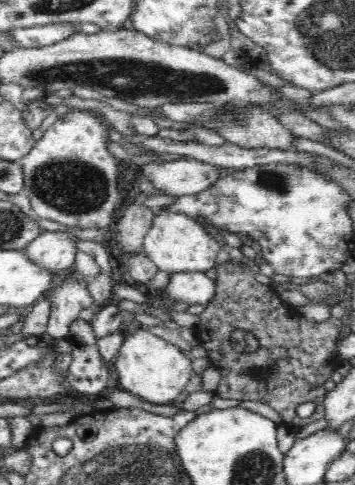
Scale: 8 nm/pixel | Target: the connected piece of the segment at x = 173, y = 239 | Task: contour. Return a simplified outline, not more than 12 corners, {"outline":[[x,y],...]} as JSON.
{"outline":[[158,212],[143,254],[164,272],[214,269],[222,244],[183,212]]}

